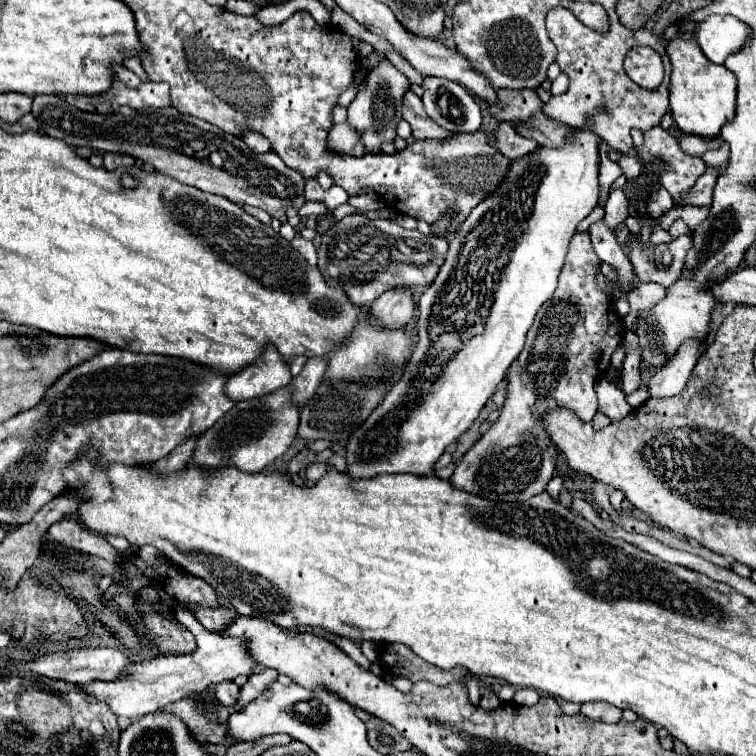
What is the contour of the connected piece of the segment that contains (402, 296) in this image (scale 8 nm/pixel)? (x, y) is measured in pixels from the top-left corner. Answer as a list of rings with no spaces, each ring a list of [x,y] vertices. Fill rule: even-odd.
[[[391,289],[385,291],[373,305],[371,315],[377,325],[387,323],[387,327],[401,327],[413,319],[415,313],[415,293],[413,289]]]

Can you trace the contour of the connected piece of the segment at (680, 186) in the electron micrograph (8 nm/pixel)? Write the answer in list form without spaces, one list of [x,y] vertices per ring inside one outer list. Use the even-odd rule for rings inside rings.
[[[655,125],[655,127],[647,129],[647,131],[643,131],[643,145],[637,149],[637,157],[645,165],[649,165],[651,161],[665,163],[663,171],[659,173],[659,183],[671,193],[671,199],[673,199],[675,205],[683,205],[683,193],[691,191],[693,185],[695,185],[695,181],[699,179],[699,175],[703,175],[703,171],[705,171],[705,163],[699,157],[695,157],[695,155],[687,155],[681,149],[679,139],[671,137],[661,125]]]

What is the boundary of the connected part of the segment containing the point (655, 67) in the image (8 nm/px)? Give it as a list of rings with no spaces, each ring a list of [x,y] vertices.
[[[635,47],[625,57],[625,73],[643,89],[655,91],[663,81],[663,63],[651,47]]]

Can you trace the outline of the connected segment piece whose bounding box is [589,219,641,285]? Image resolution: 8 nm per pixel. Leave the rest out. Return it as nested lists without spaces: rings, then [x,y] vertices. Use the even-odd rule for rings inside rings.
[[[597,221],[589,227],[589,235],[591,235],[591,243],[593,243],[593,249],[595,253],[601,257],[601,261],[605,263],[611,263],[617,273],[619,273],[619,279],[617,283],[619,285],[639,285],[641,281],[635,277],[635,271],[633,271],[633,265],[629,263],[629,259],[623,255],[621,251],[621,245],[617,241],[617,235],[615,235],[615,229],[607,227],[605,221]]]

